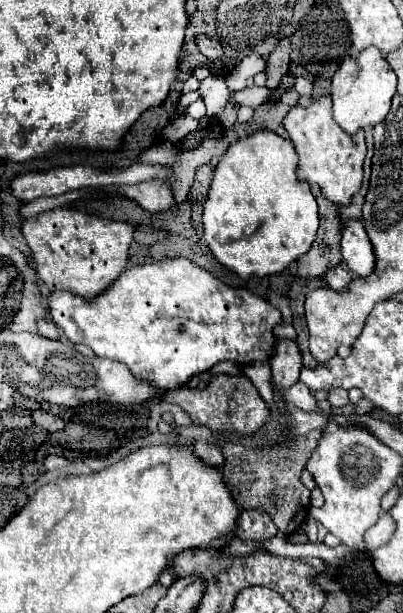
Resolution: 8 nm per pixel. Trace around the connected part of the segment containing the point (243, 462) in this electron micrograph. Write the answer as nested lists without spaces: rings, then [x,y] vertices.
[[[312,430],[306,436],[294,438],[294,446],[290,450],[270,450],[270,454],[258,454],[258,450],[246,450],[242,444],[226,444],[222,448],[224,457],[224,479],[230,484],[230,490],[242,498],[242,492],[250,492],[250,502],[254,508],[270,512],[270,518],[278,526],[280,532],[292,534],[306,518],[310,510],[310,490],[302,484],[300,474],[306,468],[318,440],[322,438],[322,430]]]

